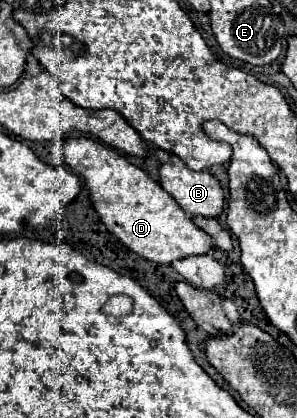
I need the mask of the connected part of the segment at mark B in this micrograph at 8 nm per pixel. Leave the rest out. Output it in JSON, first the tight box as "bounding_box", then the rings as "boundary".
{"bounding_box":[160,155,224,217],"boundary":[[[176,155],[160,167],[160,185],[168,191],[184,213],[196,217],[218,217],[224,211],[224,189],[208,171],[192,171]]]}

